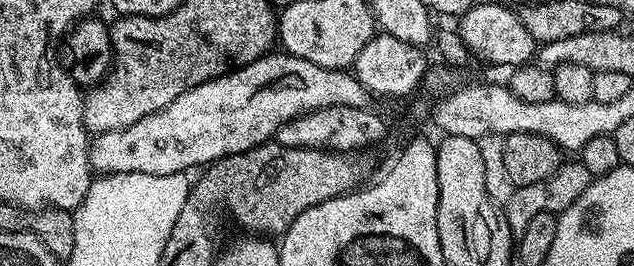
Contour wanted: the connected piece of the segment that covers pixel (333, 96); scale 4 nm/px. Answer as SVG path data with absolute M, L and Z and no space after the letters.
M272 52L238 70L230 70L220 78L210 78L205 84L197 84L197 88L189 88L177 96L177 100L137 120L137 124L129 124L129 128L94 135L89 142L91 168L100 175L145 172L149 176L169 176L191 172L194 166L203 168L219 158L240 154L262 142L272 141L281 124L308 114L310 110L333 106L364 108L368 105L367 101L367 90L356 80L350 69L321 68L317 64L309 64L309 60L301 60L286 52Z

